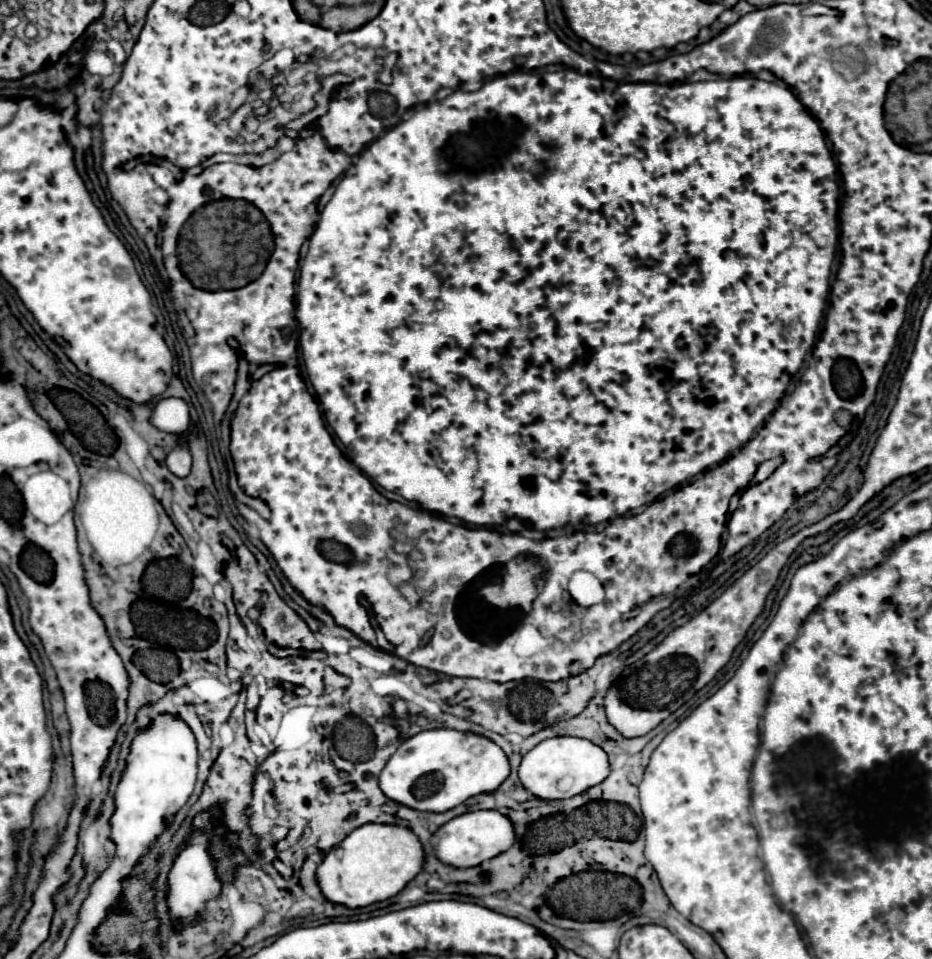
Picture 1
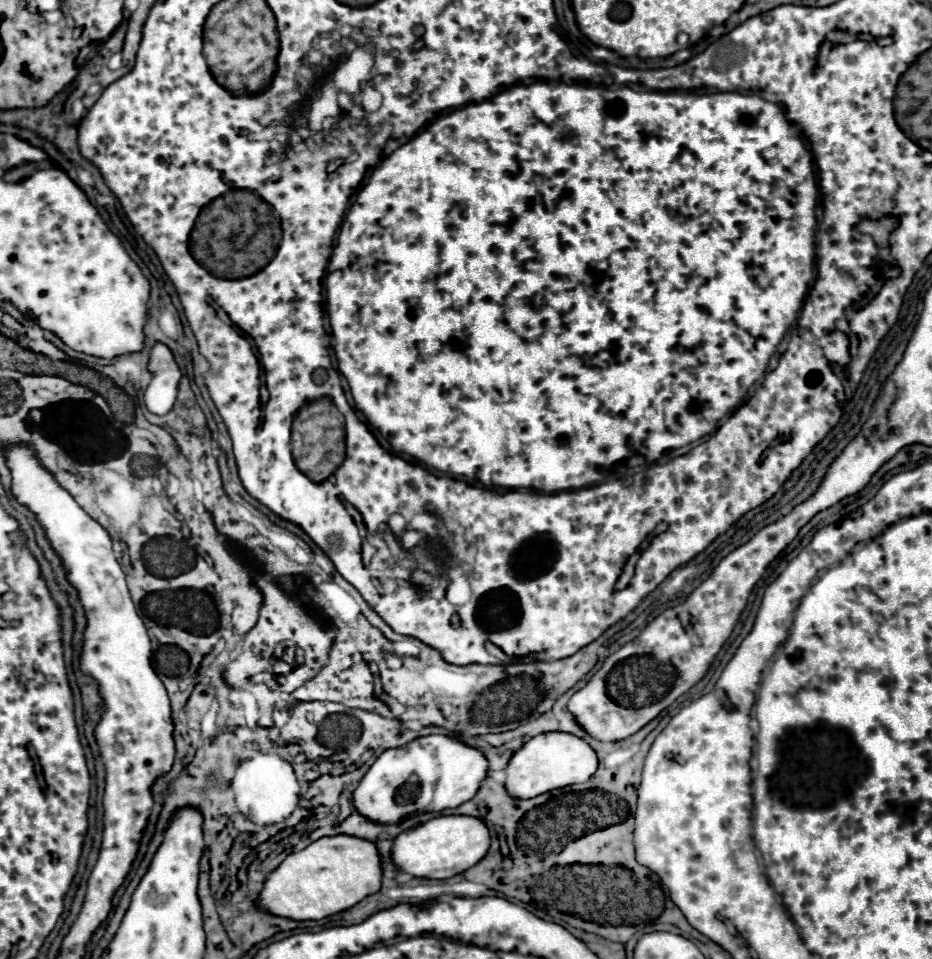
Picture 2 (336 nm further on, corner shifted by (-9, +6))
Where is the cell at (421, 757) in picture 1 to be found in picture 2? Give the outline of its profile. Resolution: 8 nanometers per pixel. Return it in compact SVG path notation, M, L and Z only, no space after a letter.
M423 736L413 740L411 744L389 748L375 760L375 764L369 768L369 772L363 776L357 790L353 792L355 808L361 816L367 816L381 824L401 822L413 812L441 812L447 808L457 808L459 804L471 800L477 794L479 786L487 776L487 770L487 758L477 748L471 748L469 744L463 744L449 736Z

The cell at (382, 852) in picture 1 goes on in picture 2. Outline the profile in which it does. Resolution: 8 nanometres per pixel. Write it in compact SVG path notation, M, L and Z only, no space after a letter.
M337 834L329 838L319 838L317 842L309 844L305 850L297 854L289 854L281 862L281 866L267 876L259 902L265 910L277 916L285 916L293 920L321 920L325 916L343 912L359 904L363 898L371 894L377 894L381 890L381 878L383 878L381 860L379 860L379 850L375 848L375 844L371 844L371 840L359 840L357 836Z

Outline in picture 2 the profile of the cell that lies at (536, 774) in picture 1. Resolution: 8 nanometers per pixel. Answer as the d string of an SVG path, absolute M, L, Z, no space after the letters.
M547 732L531 738L509 762L505 788L515 798L535 798L549 790L565 788L577 782L587 782L599 766L595 750L569 732Z

